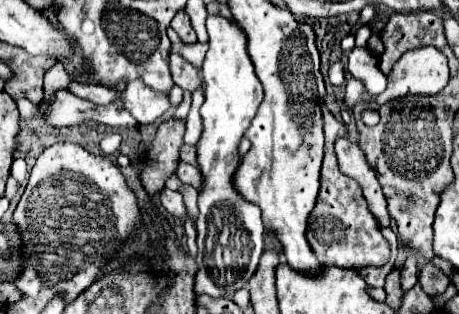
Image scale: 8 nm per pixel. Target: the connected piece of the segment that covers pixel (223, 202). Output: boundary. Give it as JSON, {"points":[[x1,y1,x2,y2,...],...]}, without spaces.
{"points":[[207,16,207,32,209,32,209,50,203,62,203,84,205,84,205,102,201,106,203,116,203,136,197,142,197,160,199,170,203,172,203,190,199,192,199,218,197,218,197,276,195,276,195,290,199,294,209,296,227,296,231,298,231,290,219,290,215,286,215,278,211,278,211,270,207,270,207,226,211,226,211,218,223,210,231,210,235,218,239,218,239,226,247,230,251,238,251,254,247,254,247,266,243,266,243,282,249,282,253,272,257,270,259,258,263,254,263,224,259,208,247,204,237,196,231,186,231,176,235,166,239,164,237,146,243,138,243,132,249,128,261,100,263,100,263,86,253,70,253,62,247,54,247,34,243,34,241,26,235,20,227,20,223,16]]}

